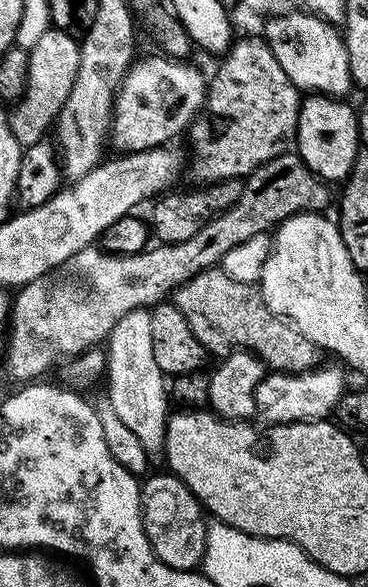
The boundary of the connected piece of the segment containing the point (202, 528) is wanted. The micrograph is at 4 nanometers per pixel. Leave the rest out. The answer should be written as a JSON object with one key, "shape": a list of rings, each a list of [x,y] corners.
{"shape":[[[149,473],[140,482],[140,507],[142,508],[142,528],[150,540],[150,548],[162,564],[175,570],[195,571],[204,561],[206,536],[209,523],[204,522],[206,511],[200,501],[186,488],[177,474]]]}

